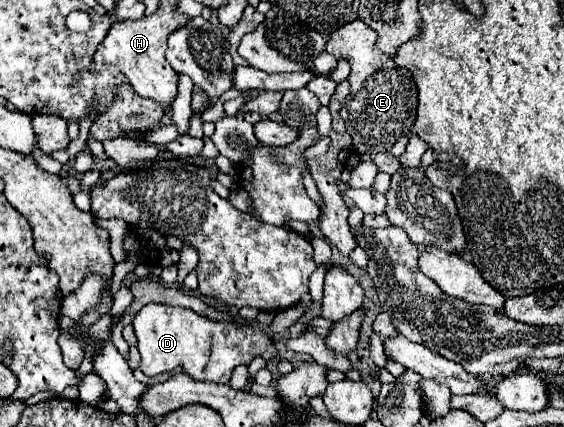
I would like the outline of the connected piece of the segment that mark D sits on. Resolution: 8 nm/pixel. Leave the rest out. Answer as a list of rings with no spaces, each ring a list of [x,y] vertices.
[[[148,303],[136,313],[132,325],[138,337],[138,351],[142,355],[140,371],[150,377],[174,371],[182,365],[194,379],[228,383],[236,365],[248,365],[256,355],[262,355],[266,361],[276,355],[276,347],[258,325],[240,321],[210,321],[206,315],[198,315],[186,307]]]

